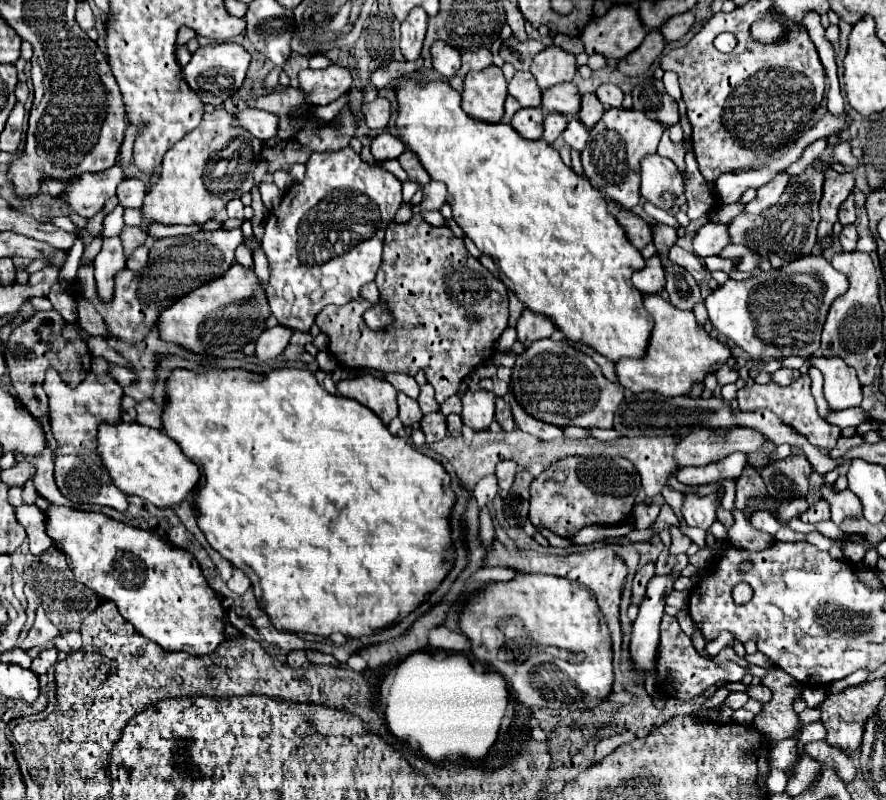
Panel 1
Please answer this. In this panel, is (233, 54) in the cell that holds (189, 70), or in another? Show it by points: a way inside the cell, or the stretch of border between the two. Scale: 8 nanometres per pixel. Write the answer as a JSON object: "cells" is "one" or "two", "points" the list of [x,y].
{"cells":"one","points":[[212,63]]}

